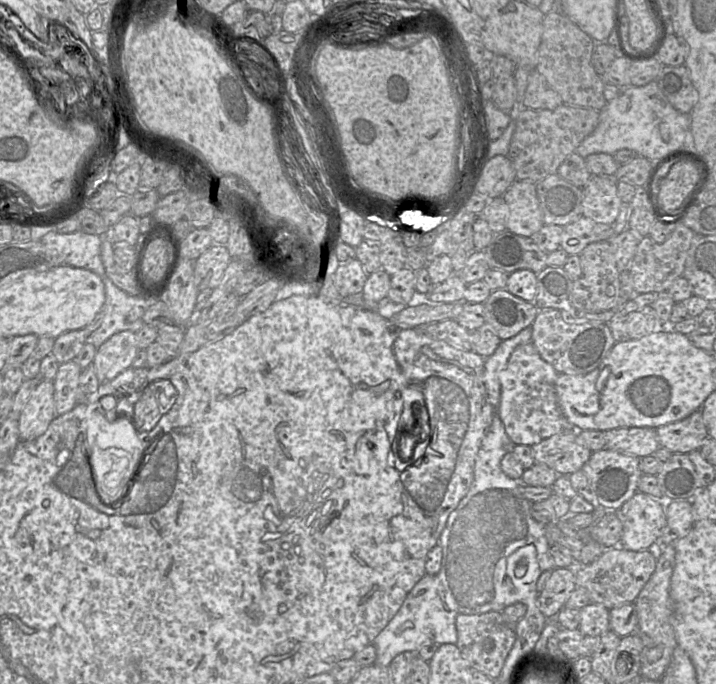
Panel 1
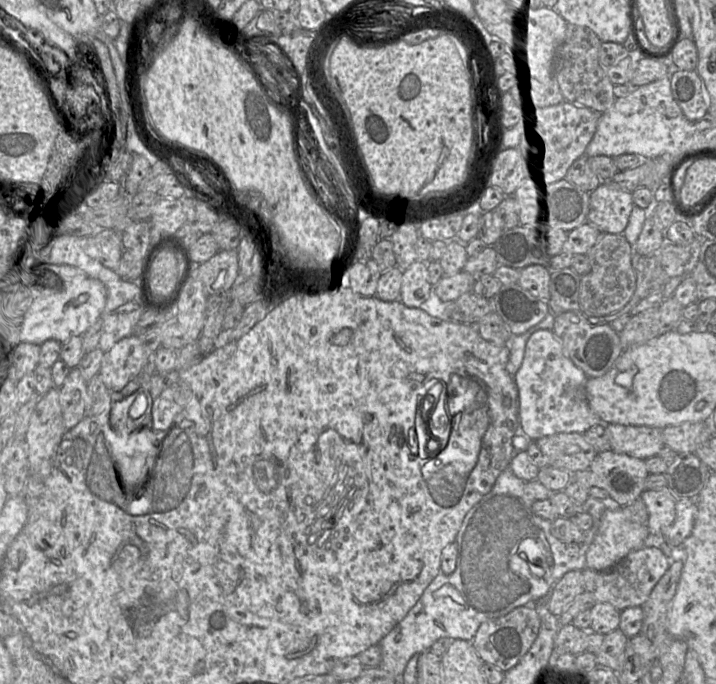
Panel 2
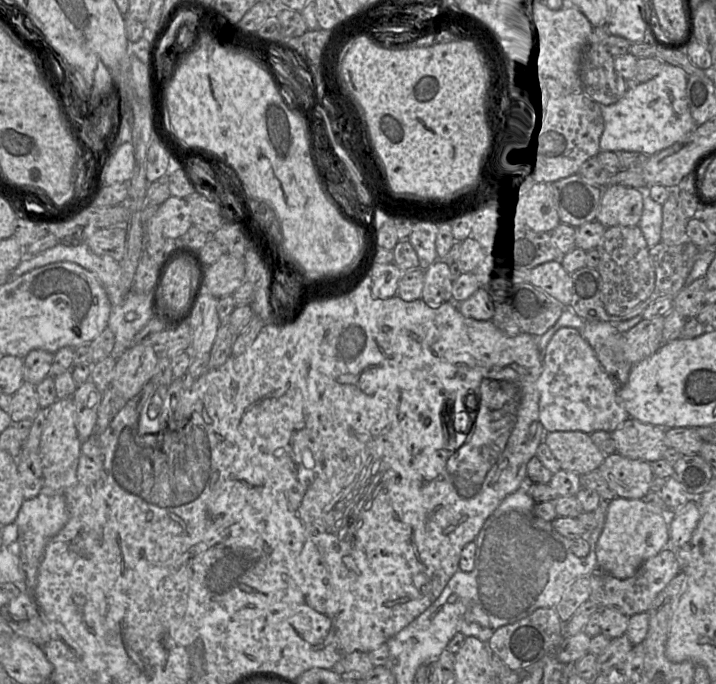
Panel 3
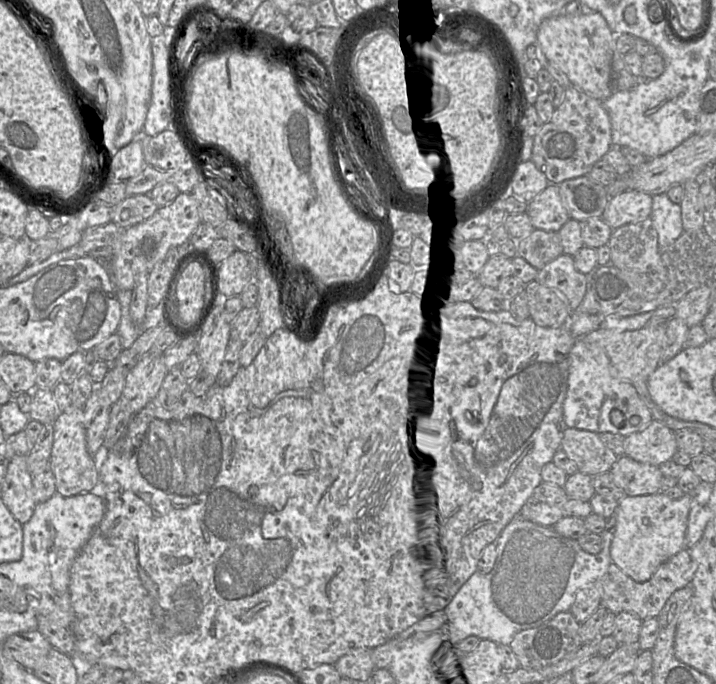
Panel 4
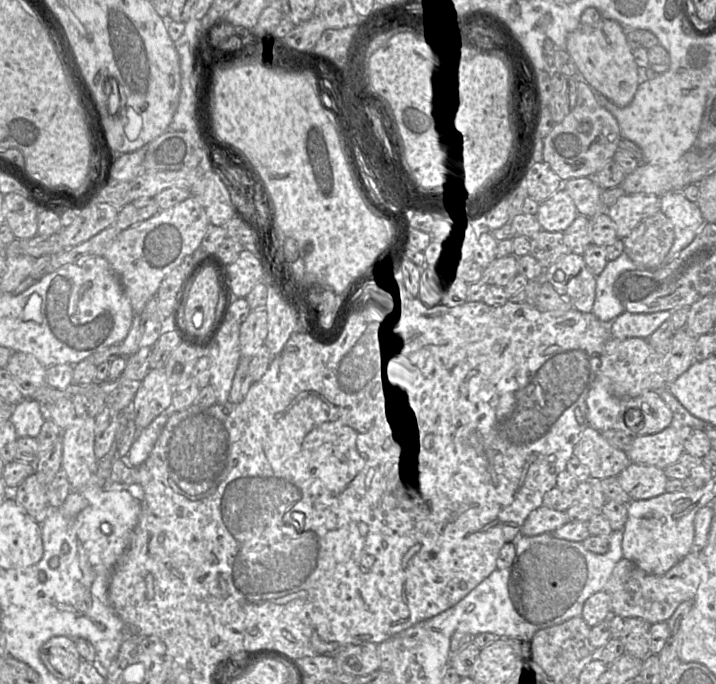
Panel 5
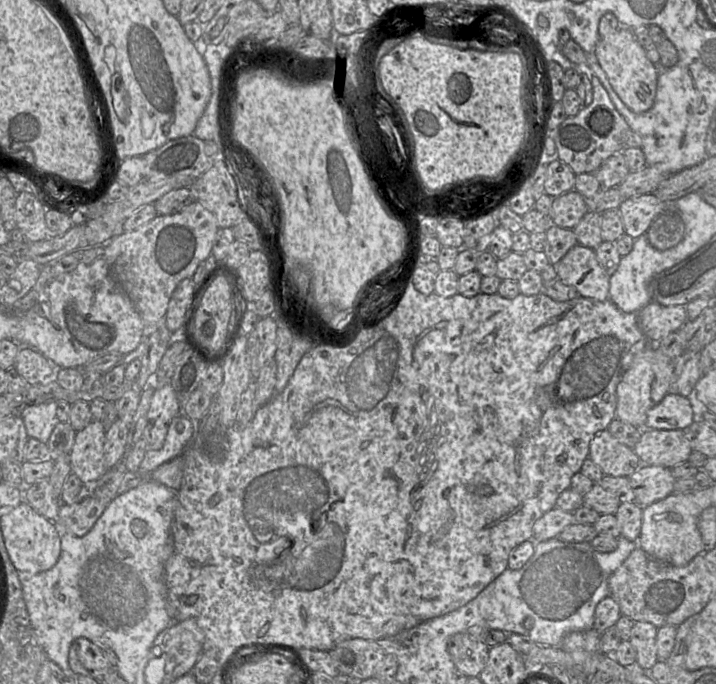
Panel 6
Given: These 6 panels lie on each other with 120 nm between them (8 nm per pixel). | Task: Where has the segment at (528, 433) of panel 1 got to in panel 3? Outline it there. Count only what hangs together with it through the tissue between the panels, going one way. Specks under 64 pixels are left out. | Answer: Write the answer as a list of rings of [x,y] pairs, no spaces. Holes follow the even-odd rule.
[[[560,328],[550,339],[543,352],[542,372],[536,386],[539,392],[539,419],[548,432],[581,431],[590,435],[602,430],[612,433],[630,418],[619,397],[619,386],[604,371],[593,348],[576,328]]]

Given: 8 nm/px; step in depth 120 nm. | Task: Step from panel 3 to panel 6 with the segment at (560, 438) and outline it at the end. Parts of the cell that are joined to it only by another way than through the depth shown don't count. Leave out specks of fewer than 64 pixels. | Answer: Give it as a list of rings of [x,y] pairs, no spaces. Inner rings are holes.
[[[607,429],[595,434],[588,457],[607,476],[629,478],[642,465],[633,448],[618,441]]]

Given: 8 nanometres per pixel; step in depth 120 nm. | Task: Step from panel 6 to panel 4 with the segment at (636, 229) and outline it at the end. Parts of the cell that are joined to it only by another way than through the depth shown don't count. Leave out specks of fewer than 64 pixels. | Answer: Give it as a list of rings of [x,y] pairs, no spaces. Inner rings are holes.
[[[626,190],[608,201],[602,219],[614,230],[650,217],[652,196],[639,190]]]

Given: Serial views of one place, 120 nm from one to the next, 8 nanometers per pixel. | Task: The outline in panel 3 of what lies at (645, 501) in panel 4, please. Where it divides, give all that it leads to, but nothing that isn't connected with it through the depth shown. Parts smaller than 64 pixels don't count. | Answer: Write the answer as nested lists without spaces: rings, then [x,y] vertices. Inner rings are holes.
[[[616,497],[609,501],[604,528],[595,548],[598,568],[619,579],[632,577],[643,562],[670,547],[669,521],[667,514],[650,511],[641,499]]]

